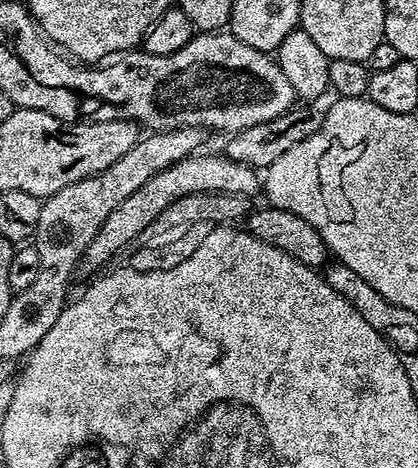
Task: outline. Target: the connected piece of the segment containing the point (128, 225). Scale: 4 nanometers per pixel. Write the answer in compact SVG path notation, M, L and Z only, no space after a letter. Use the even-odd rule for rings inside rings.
M225 154L203 155L187 156L181 162L161 170L161 174L153 174L153 178L149 178L149 182L141 186L141 190L133 190L133 194L129 194L129 198L125 198L125 202L121 202L121 206L117 206L117 210L113 210L109 218L105 218L97 234L93 234L93 242L85 246L85 254L81 254L79 259L78 275L91 278L100 270L106 269L110 265L107 263L122 248L129 247L131 243L135 244L162 211L177 198L198 192L239 192L242 196L251 196L258 188L260 191L261 176L256 169L245 166L241 162L233 162Z

